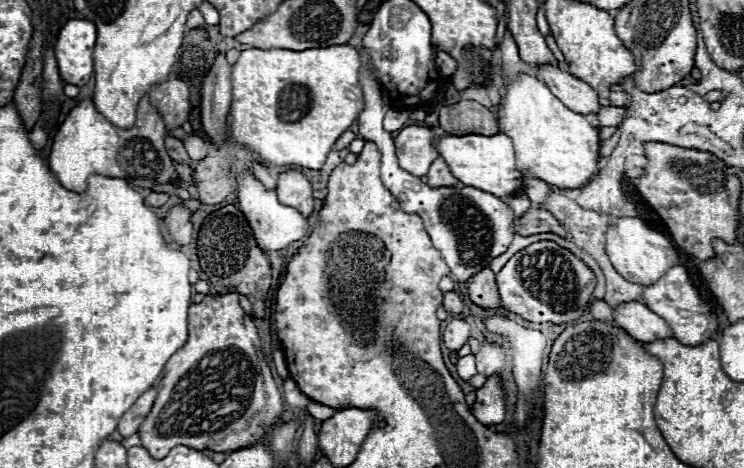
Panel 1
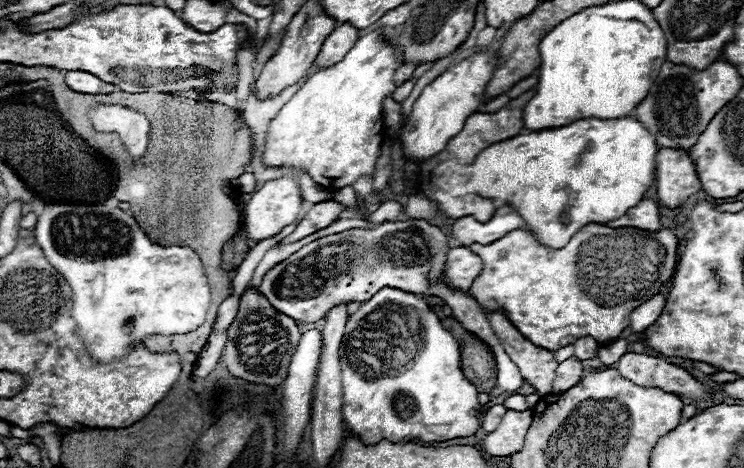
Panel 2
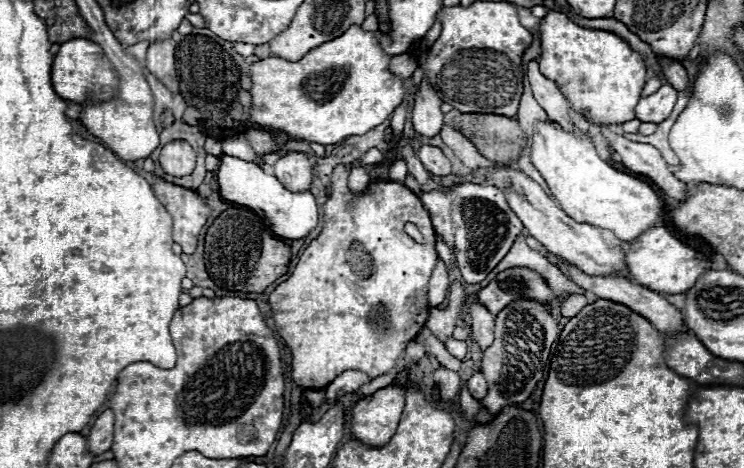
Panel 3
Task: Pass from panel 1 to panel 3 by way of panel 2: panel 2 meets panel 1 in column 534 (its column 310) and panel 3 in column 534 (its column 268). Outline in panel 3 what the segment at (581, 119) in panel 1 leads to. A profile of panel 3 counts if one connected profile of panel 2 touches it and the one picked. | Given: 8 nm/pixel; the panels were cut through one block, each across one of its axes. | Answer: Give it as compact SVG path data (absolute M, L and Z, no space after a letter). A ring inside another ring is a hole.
M536 122L532 134L532 164L542 174L562 210L574 220L612 230L622 242L634 240L640 232L652 228L662 216L662 200L642 180L614 170L606 164L588 134L568 132L558 122Z

